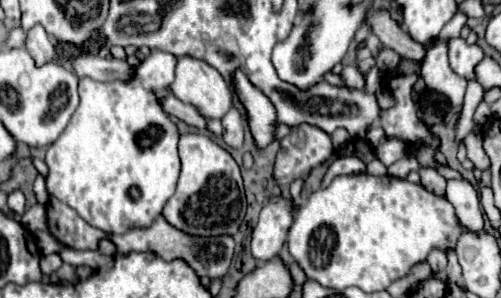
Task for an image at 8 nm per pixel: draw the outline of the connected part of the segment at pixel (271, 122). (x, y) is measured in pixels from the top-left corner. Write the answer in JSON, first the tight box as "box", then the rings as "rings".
{"box":[230,72,278,150],"rings":[[[236,72],[230,88],[244,106],[256,146],[262,150],[268,144],[272,144],[276,140],[276,126],[278,126],[274,104],[258,88],[252,88],[252,82],[242,72]]]}

